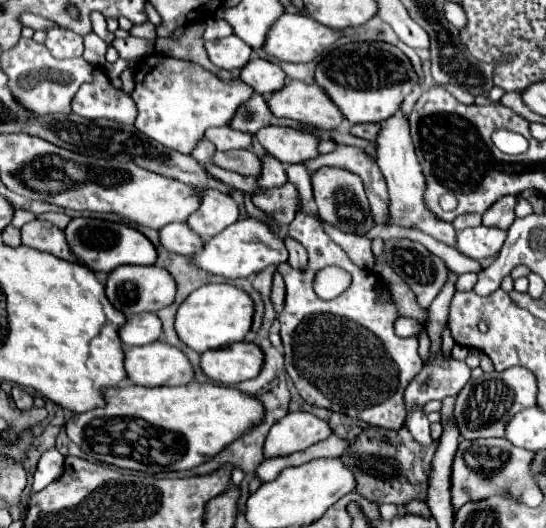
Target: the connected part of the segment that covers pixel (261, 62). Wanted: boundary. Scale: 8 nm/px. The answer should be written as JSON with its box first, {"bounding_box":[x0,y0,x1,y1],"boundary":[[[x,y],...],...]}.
{"bounding_box":[239,58,287,94],"boundary":[[[251,58],[241,68],[239,78],[259,94],[271,94],[275,90],[281,90],[287,80],[285,72],[265,58]]]}

